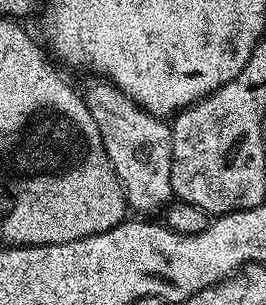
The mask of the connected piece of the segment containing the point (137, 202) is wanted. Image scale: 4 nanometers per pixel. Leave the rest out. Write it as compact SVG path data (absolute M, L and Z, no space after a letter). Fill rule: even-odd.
M97 81L86 91L83 98L91 117L95 117L95 125L99 129L99 137L103 137L103 149L107 149L107 157L115 169L115 177L121 182L125 194L126 204L137 211L142 211L142 216L149 217L152 211L160 212L169 206L174 198L171 189L171 153L173 152L173 128L164 118L152 115L150 111L143 111L141 106L121 92L108 81Z

